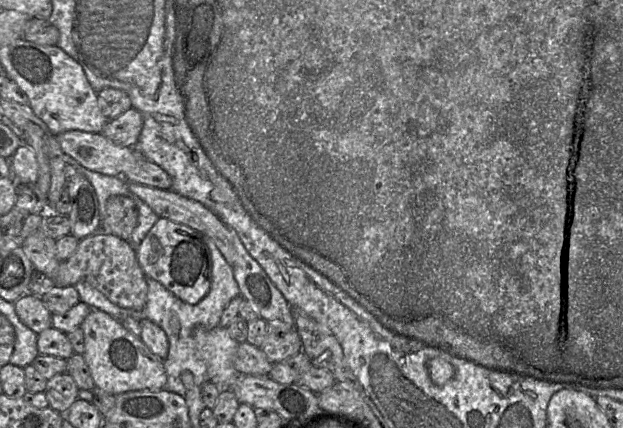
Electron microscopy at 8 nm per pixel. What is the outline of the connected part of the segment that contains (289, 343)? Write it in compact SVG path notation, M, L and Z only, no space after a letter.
M282 321L267 322L267 332L262 349L268 360L274 364L286 360L302 351L301 339L294 326Z

